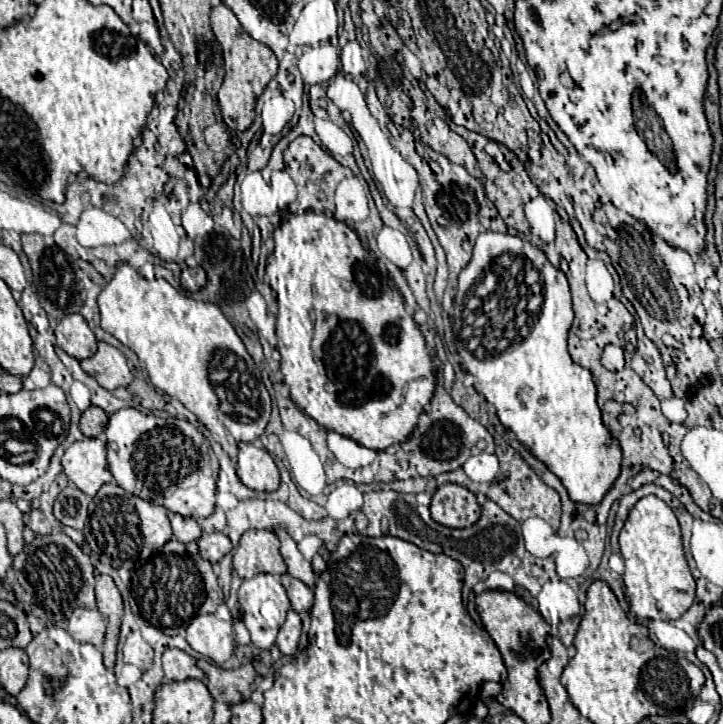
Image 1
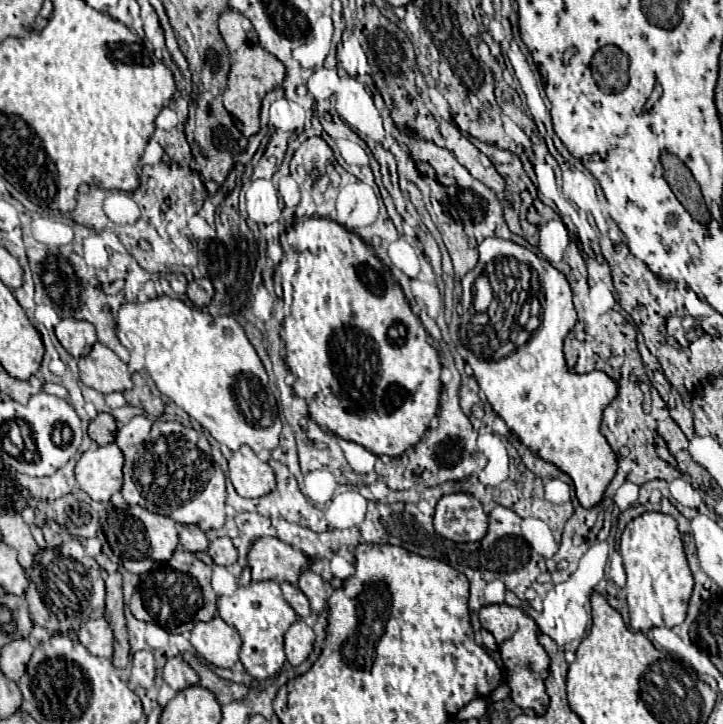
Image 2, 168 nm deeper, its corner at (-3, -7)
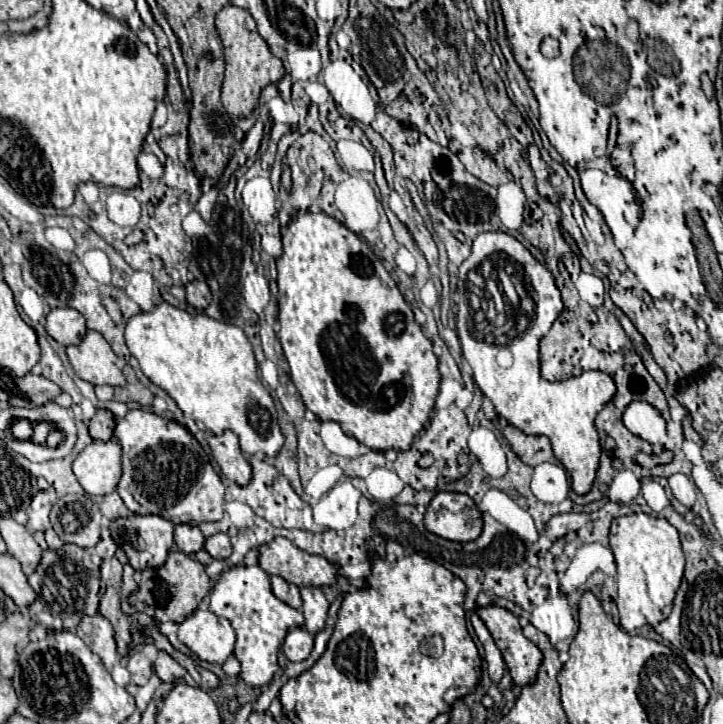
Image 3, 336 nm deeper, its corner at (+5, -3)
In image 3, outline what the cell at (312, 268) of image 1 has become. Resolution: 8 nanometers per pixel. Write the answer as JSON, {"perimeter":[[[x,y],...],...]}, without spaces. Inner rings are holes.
{"perimeter":[[[305,213],[295,217],[287,231],[283,233],[283,255],[276,260],[277,267],[277,285],[279,295],[279,323],[281,323],[281,331],[279,331],[279,341],[283,347],[283,355],[289,364],[289,375],[291,381],[295,383],[295,387],[299,389],[299,395],[305,403],[305,407],[309,411],[313,411],[321,421],[335,421],[341,425],[341,429],[355,437],[359,443],[367,445],[373,451],[385,451],[385,449],[409,449],[413,437],[423,429],[423,425],[429,421],[429,415],[433,411],[435,405],[435,397],[437,397],[437,389],[439,389],[439,369],[437,369],[437,357],[433,355],[431,349],[431,341],[423,335],[419,323],[413,317],[411,305],[405,303],[401,291],[397,289],[395,281],[391,279],[391,275],[385,271],[381,259],[365,245],[363,239],[359,239],[353,231],[349,231],[345,225],[341,225],[337,219],[327,217],[325,213]]]}

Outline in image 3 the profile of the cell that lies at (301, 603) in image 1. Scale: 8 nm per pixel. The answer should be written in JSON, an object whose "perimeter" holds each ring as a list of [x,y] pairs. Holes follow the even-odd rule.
{"perimeter":[[[277,575],[271,577],[271,585],[273,585],[273,593],[277,599],[281,599],[293,609],[301,609],[301,595],[299,595],[297,585],[291,585],[283,577],[277,577]]]}

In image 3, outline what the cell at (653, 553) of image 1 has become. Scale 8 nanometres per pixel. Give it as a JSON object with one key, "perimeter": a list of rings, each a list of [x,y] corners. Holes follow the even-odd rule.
{"perimeter":[[[631,513],[611,523],[609,543],[617,563],[617,607],[621,627],[633,631],[643,625],[659,625],[671,613],[684,574],[685,555],[681,551],[677,529],[663,517]]]}

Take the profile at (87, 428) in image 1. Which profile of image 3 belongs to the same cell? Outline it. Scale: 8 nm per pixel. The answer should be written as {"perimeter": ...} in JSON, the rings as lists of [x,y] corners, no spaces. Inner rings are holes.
{"perimeter":[[[97,409],[97,413],[89,421],[89,435],[99,441],[109,441],[113,437],[115,417],[107,409]]]}

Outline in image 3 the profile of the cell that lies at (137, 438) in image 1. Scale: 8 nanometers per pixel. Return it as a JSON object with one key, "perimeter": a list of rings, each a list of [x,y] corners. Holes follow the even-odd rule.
{"perimeter":[[[131,409],[117,421],[115,437],[123,449],[123,477],[117,491],[129,511],[153,513],[173,523],[193,525],[223,517],[225,485],[185,425],[159,417],[153,411]]]}

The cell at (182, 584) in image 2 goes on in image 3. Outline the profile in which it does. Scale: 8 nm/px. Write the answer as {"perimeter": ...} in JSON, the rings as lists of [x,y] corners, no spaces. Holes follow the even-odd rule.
{"perimeter":[[[169,551],[167,561],[159,569],[145,569],[141,571],[141,579],[137,585],[137,591],[131,593],[129,603],[151,607],[153,617],[161,623],[173,621],[173,623],[183,623],[203,601],[203,597],[211,591],[211,581],[205,575],[205,567],[195,561],[191,555],[181,553],[181,551]]]}

